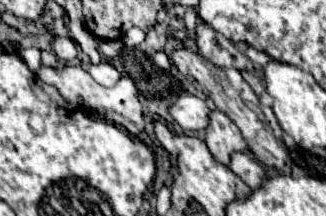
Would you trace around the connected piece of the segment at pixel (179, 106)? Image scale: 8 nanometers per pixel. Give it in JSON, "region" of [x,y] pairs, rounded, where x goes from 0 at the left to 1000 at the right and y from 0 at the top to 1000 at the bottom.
{"region":[[[549,440],[525,495],[525,542],[561,588],[561,597],[629,597],[641,569],[641,495],[629,468],[604,440]]]}

